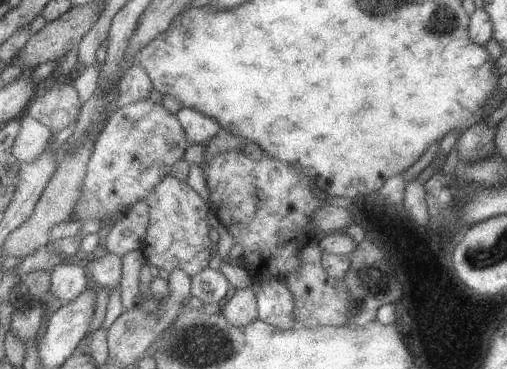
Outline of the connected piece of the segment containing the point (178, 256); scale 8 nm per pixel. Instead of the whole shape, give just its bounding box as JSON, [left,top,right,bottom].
[141,174,213,277]

